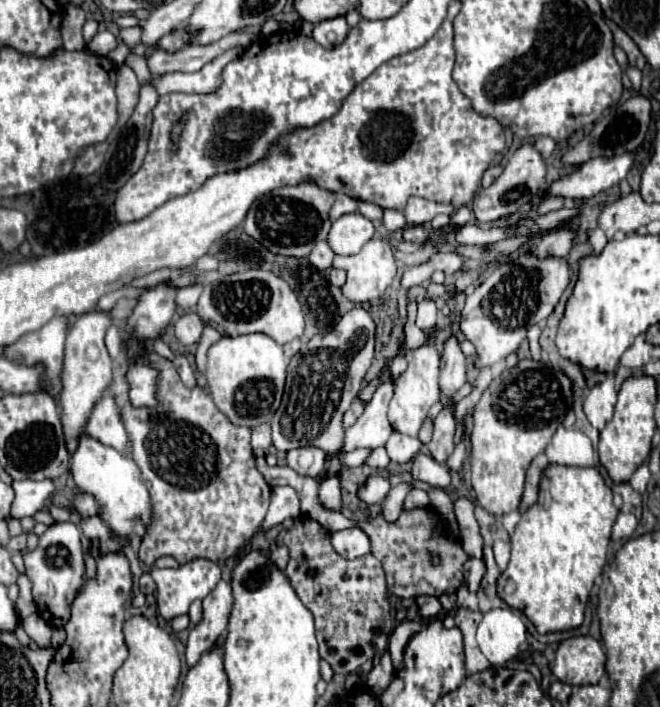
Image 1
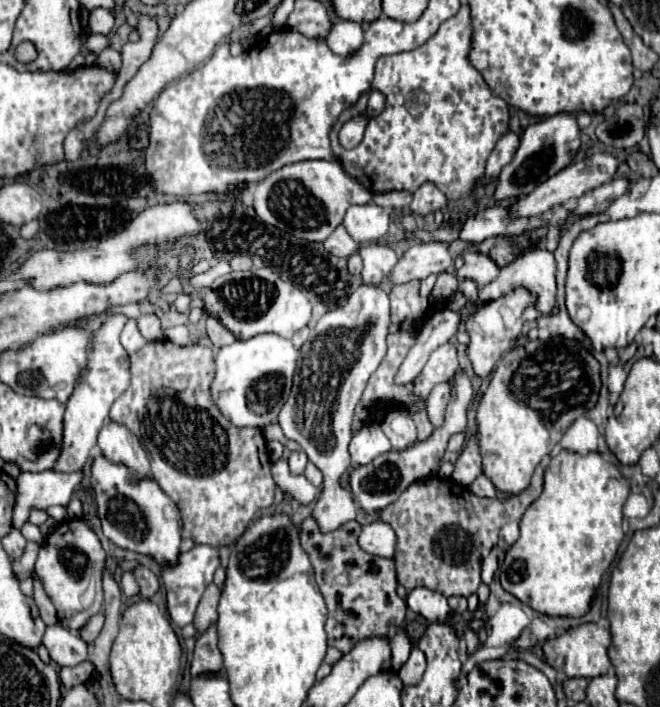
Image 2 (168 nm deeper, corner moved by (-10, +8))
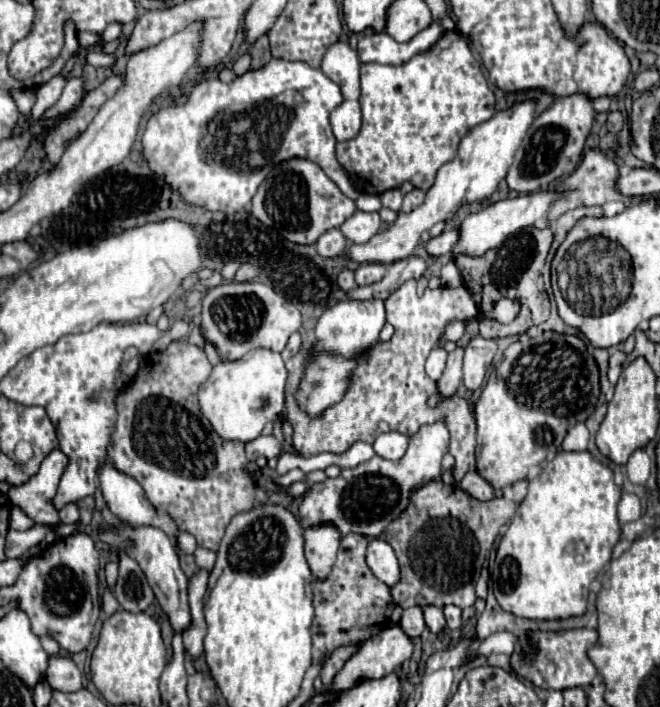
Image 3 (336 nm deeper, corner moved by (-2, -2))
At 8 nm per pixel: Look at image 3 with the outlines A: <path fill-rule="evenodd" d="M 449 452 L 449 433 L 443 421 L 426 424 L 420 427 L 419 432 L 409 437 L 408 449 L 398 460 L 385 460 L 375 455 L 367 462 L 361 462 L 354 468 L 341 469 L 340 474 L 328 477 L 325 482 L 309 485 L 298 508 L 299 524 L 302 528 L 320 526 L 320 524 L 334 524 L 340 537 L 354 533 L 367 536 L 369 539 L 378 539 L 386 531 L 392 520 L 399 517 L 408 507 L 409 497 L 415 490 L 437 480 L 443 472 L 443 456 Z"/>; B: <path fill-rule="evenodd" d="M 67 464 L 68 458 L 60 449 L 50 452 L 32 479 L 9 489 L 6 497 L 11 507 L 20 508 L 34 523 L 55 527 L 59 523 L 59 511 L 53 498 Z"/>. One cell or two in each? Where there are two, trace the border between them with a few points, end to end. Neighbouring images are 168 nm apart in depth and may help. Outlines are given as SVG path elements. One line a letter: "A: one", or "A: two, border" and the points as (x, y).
A: one
B: one

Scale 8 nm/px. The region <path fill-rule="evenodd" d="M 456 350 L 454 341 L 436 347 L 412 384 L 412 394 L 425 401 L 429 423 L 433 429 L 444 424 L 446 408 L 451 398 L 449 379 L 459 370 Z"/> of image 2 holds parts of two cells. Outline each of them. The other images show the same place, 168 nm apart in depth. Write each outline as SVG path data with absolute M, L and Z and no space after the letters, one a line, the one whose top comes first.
M449 341L436 347L430 354L426 365L418 373L412 384L412 394L425 401L433 390L433 386L449 383L449 379L459 370L456 342Z
M441 383L433 386L428 399L425 400L425 408L429 418L430 426L433 429L440 428L444 424L446 408L451 398L451 385Z

